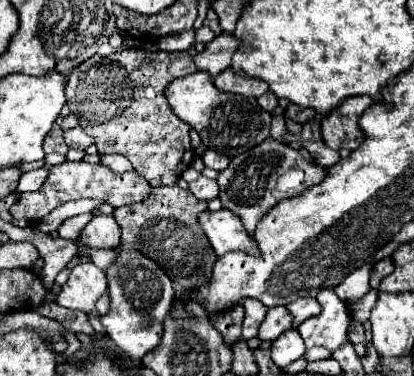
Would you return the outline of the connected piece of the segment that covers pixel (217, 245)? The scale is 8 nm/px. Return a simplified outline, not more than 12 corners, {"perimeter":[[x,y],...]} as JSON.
{"perimeter":[[227,209],[199,223],[217,255],[259,255],[255,239]]}

